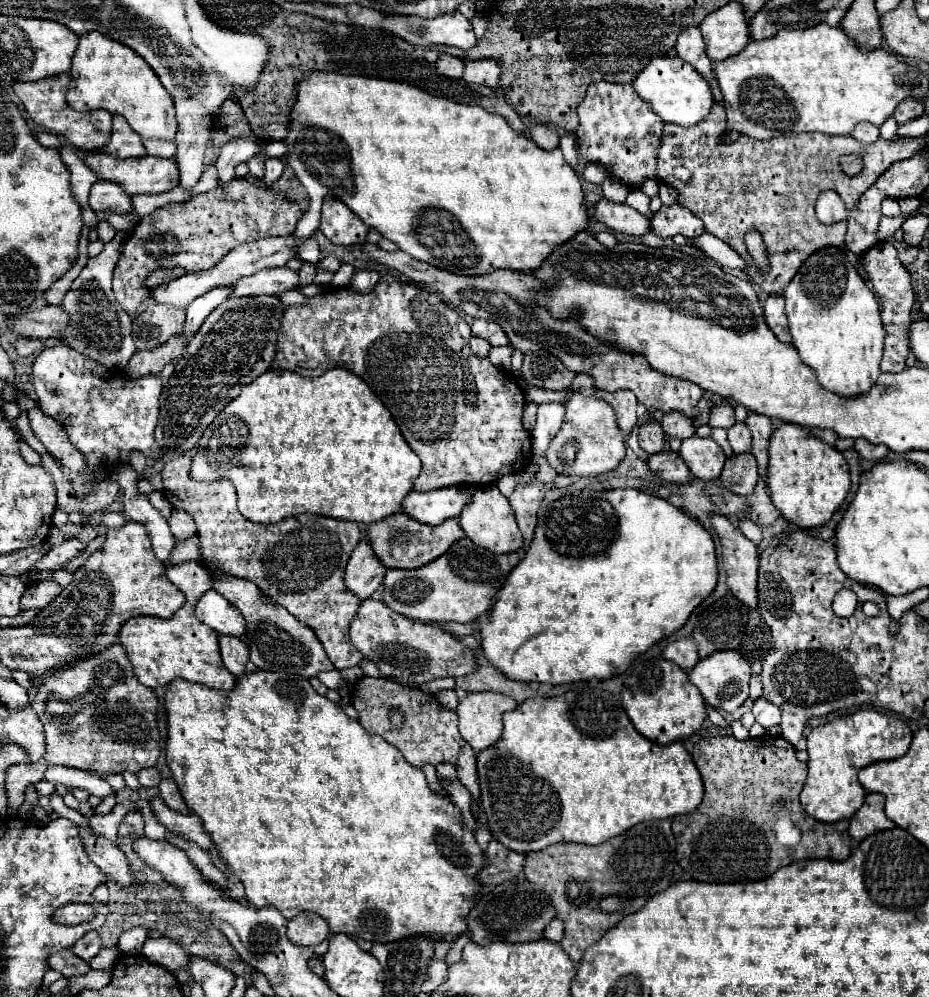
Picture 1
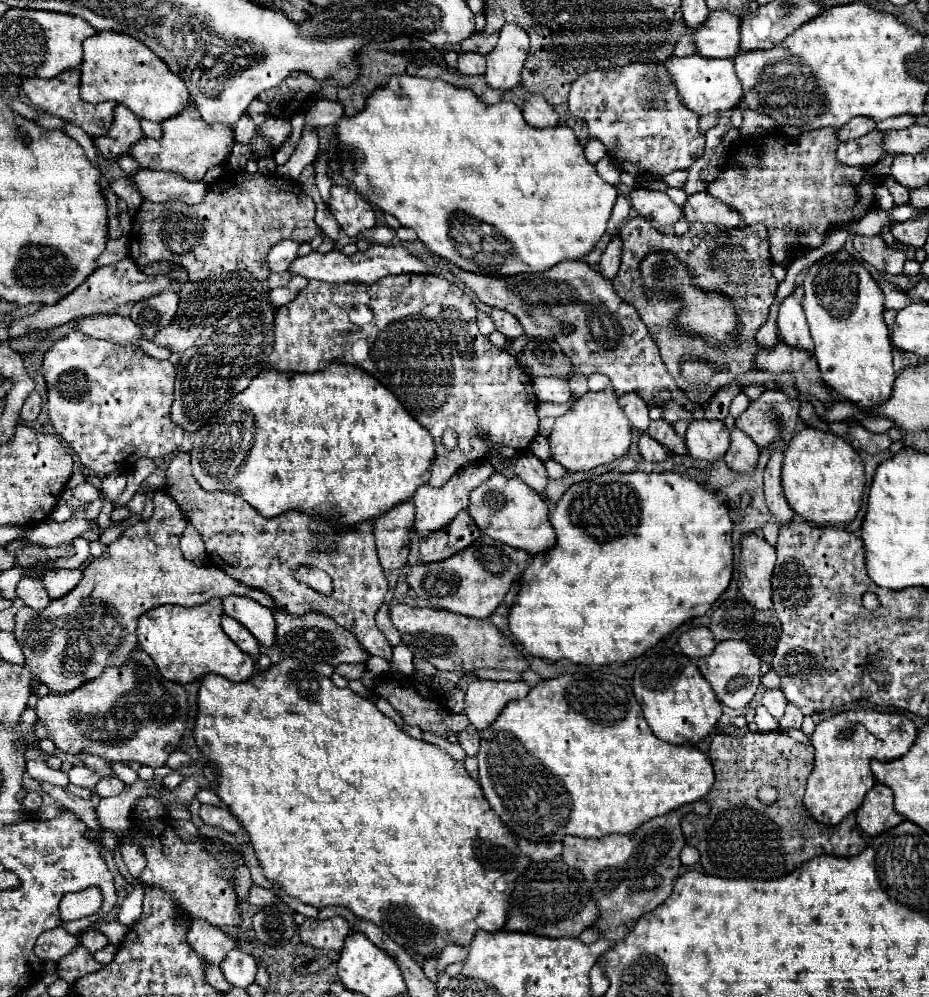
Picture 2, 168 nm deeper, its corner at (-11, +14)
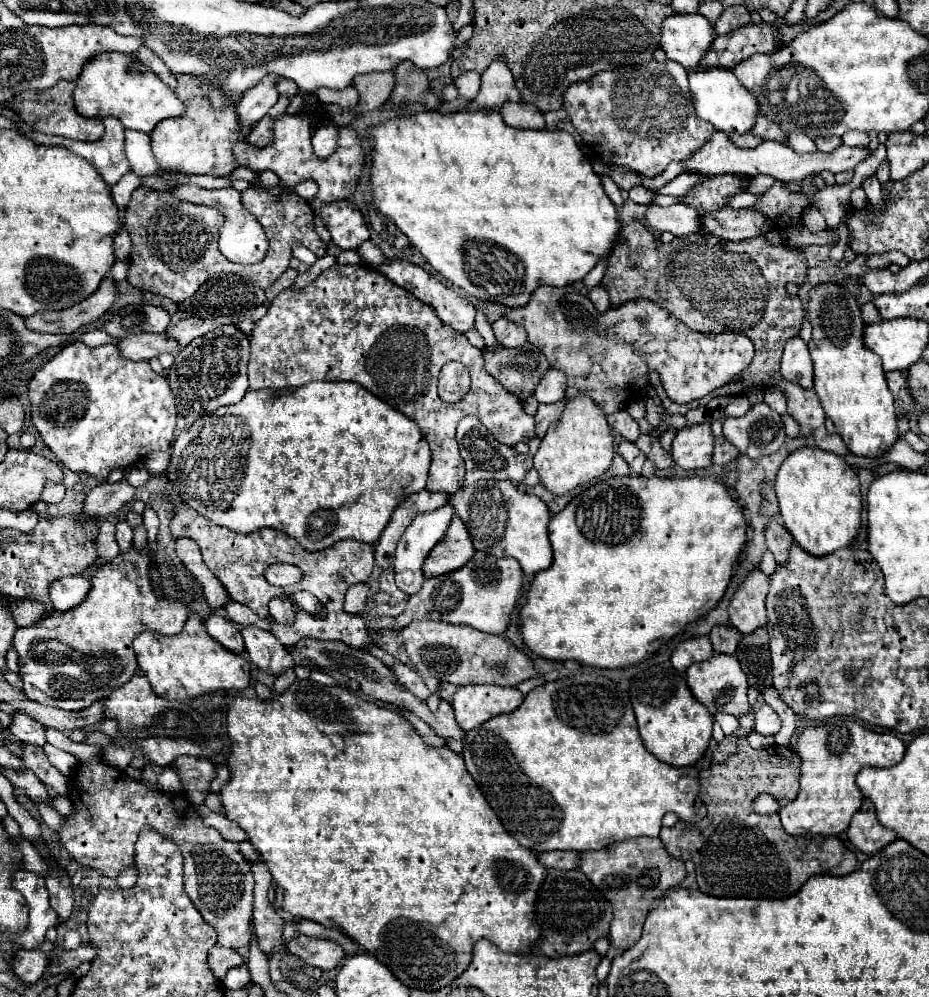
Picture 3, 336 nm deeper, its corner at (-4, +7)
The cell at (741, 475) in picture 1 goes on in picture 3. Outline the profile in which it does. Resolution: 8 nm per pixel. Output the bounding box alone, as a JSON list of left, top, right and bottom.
[713,435,739,465]

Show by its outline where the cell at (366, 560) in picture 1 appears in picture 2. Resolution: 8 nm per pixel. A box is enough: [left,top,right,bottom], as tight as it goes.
[374,500,414,570]

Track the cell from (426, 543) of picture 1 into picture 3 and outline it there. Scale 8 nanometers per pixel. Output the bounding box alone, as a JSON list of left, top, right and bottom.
[423,515,475,577]

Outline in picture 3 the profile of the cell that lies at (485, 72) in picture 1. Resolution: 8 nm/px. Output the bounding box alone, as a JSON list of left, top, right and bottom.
[475,57,519,109]

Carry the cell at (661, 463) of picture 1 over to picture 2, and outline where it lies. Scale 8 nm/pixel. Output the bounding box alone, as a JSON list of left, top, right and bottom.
[638,434,668,462]

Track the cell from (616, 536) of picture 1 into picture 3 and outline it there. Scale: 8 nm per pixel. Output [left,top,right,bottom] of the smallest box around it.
[519,477,747,669]

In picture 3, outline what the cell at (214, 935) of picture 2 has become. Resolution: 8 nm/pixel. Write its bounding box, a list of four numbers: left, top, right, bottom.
[209,945,245,981]

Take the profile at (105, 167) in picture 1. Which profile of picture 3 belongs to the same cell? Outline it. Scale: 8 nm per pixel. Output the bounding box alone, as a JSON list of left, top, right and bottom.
[151,75,245,175]

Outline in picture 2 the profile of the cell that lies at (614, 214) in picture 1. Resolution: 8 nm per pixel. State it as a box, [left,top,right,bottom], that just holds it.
[630,188,684,224]

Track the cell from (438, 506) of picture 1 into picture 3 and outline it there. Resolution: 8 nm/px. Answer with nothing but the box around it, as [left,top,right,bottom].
[395,503,455,595]

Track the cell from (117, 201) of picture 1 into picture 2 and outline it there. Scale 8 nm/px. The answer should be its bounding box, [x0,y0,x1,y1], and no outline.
[132,170,208,204]

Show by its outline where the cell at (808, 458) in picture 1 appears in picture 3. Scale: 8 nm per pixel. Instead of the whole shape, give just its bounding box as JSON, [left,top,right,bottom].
[775,447,861,557]

